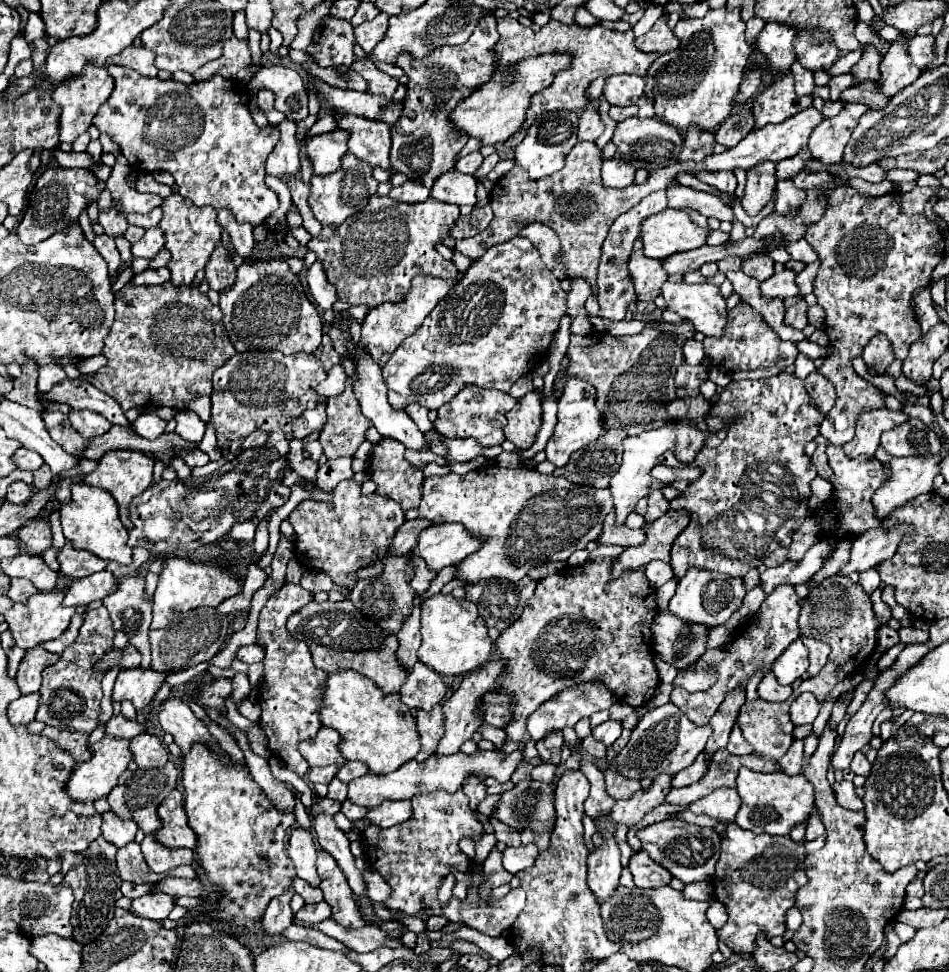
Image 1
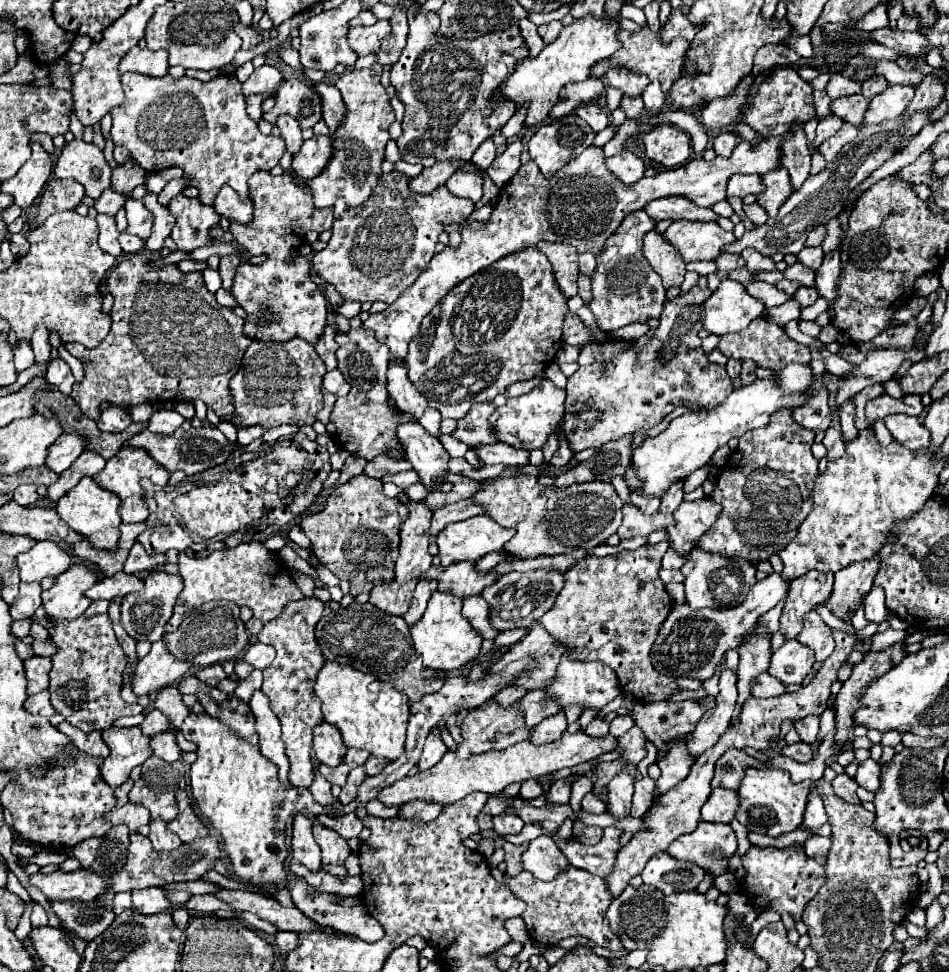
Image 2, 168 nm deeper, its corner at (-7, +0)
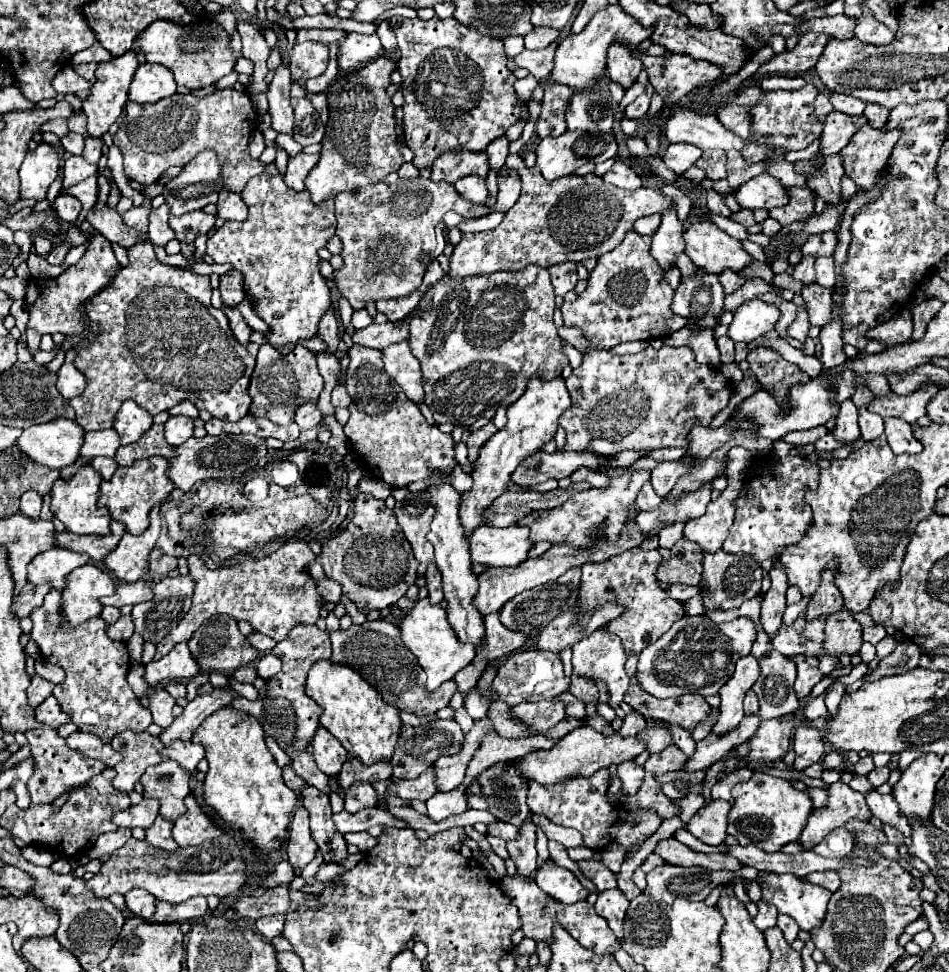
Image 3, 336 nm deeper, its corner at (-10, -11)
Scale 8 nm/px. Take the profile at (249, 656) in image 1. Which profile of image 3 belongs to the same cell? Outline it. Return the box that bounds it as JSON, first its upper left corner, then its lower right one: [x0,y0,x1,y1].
[258,653,282,679]

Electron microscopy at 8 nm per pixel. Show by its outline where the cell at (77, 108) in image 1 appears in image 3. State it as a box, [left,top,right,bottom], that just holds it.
[84,51,138,137]

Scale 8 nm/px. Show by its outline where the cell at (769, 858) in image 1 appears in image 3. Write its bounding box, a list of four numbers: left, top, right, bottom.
[762,873,832,931]

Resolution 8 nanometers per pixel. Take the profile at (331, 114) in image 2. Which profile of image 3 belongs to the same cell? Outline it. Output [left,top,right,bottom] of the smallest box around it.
[310,93,328,123]

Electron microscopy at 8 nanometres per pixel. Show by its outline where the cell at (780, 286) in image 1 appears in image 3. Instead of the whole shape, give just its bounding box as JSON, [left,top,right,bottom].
[794,255,816,283]

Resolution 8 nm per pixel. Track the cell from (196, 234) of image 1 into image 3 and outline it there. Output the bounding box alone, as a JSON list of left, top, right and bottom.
[170,211,214,243]

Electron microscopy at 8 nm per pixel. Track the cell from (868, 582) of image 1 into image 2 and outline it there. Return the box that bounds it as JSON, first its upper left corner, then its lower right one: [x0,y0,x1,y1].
[863,586,887,622]

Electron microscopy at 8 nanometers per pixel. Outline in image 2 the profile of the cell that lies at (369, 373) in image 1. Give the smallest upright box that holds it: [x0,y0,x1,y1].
[397,422,447,486]

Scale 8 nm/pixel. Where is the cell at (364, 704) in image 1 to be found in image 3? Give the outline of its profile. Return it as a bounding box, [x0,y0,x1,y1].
[306,659,402,765]

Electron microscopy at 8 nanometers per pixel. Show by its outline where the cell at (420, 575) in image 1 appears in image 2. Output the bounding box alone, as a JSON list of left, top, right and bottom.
[425,562,497,596]

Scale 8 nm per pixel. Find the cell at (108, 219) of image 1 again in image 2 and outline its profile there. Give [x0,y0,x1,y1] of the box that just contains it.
[95,190,127,218]

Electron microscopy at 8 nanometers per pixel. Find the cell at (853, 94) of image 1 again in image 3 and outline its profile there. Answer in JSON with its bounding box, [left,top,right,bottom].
[820,111,868,155]

